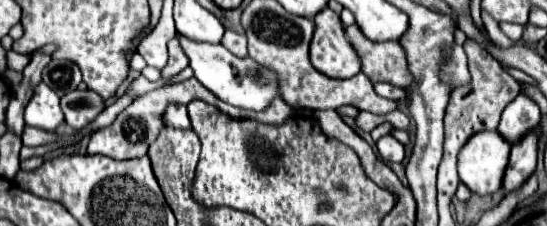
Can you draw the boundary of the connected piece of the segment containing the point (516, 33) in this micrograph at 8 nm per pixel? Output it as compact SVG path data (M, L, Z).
M500 23L500 29L502 29L502 33L504 33L506 37L510 37L512 41L518 41L518 39L522 39L522 35L524 35L524 27L522 27L522 25Z

